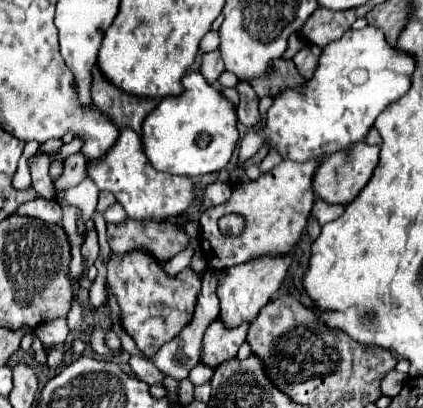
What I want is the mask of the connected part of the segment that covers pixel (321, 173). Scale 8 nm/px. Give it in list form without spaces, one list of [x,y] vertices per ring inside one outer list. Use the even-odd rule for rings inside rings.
[[[358,143],[356,147],[350,149],[352,153],[334,153],[332,157],[328,157],[324,163],[320,163],[320,167],[314,173],[312,179],[312,189],[318,195],[318,199],[326,201],[326,203],[340,203],[340,205],[348,205],[362,189],[364,185],[370,181],[372,171],[378,165],[378,153],[380,147],[376,145],[368,145],[368,143]]]

